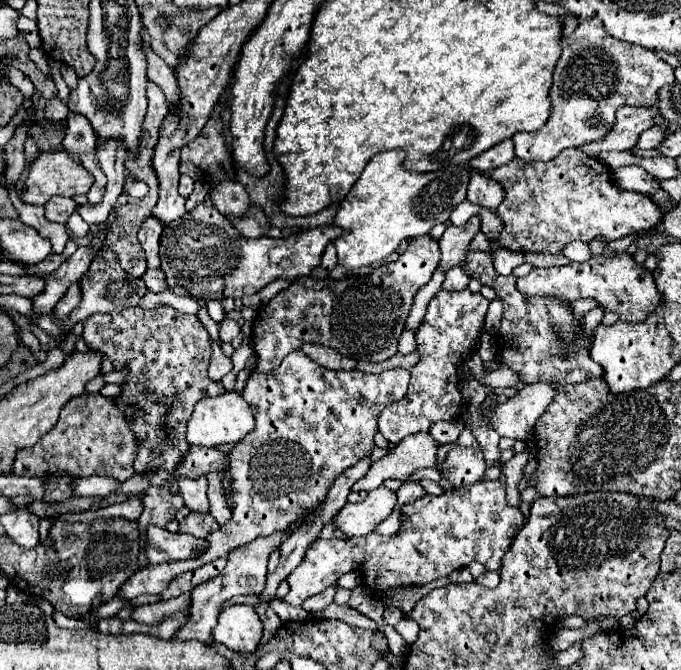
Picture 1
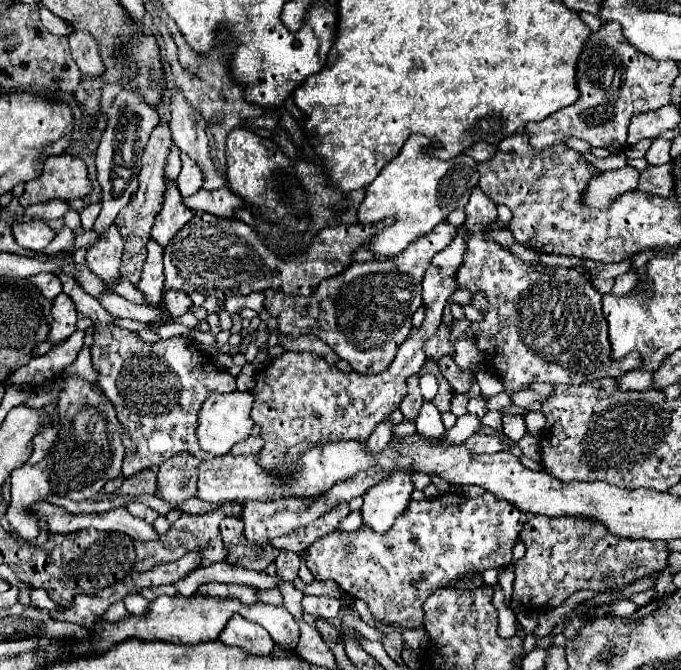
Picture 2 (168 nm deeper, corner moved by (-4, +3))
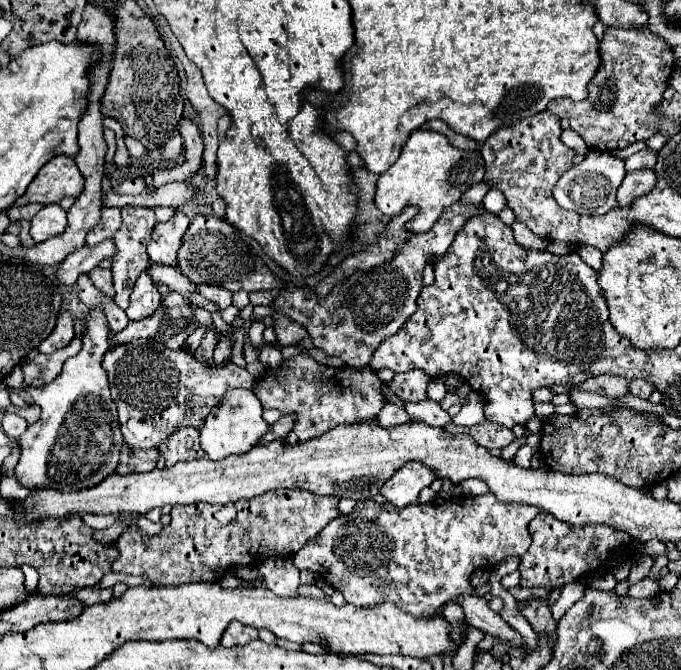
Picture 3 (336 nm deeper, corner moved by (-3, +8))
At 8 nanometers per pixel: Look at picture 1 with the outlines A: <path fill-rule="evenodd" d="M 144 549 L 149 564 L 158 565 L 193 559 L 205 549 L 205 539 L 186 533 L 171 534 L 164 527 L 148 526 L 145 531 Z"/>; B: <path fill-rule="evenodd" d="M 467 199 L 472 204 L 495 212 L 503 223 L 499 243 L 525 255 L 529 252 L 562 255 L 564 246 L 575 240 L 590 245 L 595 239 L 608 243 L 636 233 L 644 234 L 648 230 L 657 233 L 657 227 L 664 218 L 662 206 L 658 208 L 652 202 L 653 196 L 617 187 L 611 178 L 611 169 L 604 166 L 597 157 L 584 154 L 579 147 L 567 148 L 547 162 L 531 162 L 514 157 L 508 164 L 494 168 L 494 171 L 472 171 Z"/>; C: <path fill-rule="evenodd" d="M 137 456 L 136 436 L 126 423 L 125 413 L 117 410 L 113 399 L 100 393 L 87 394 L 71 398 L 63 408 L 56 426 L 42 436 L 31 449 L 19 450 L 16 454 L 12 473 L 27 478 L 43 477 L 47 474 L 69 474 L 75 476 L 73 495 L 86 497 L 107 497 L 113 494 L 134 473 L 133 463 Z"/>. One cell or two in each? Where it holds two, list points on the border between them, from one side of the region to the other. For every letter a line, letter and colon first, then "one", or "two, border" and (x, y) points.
A: one
B: two, border (478, 172), (494, 179), (503, 189), (503, 199), (495, 211)
C: two, border (75, 478), (95, 474), (114, 477), (120, 483)

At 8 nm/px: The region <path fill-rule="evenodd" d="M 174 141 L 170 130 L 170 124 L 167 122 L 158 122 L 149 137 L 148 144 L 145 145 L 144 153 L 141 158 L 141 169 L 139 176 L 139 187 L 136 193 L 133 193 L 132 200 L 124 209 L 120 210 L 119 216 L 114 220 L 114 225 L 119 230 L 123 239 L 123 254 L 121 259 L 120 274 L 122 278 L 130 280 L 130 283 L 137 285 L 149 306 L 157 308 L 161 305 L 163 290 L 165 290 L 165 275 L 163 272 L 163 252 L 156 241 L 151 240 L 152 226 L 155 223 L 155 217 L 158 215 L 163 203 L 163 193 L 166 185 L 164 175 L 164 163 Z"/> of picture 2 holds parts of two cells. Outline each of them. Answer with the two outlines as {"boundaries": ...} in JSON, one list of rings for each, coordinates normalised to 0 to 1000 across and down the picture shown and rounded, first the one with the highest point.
{"boundaries":[[[[232,182],[232,188],[223,194],[217,215],[213,216],[211,228],[209,228],[204,279],[200,288],[195,288],[194,299],[182,307],[182,312],[176,313],[175,322],[167,328],[167,336],[170,336],[181,357],[176,409],[179,415],[191,418],[195,425],[206,421],[210,396],[216,384],[217,358],[222,358],[223,337],[226,337],[228,324],[238,310],[239,288],[244,282],[241,243],[244,243],[254,213],[250,185]]],[[[217,358],[216,384],[210,396],[210,404],[201,430],[206,431],[217,449],[219,457],[231,460],[236,455],[239,433],[242,433],[242,410],[239,406],[241,370],[226,358]]]]}

